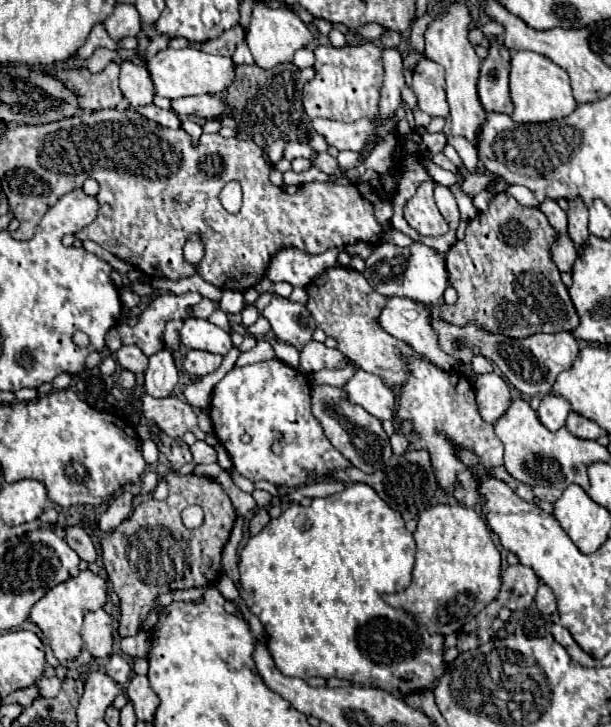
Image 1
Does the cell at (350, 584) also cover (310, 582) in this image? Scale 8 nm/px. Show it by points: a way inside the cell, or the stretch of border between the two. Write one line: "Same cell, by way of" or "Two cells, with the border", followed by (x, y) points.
Same cell, by way of (336, 565)

